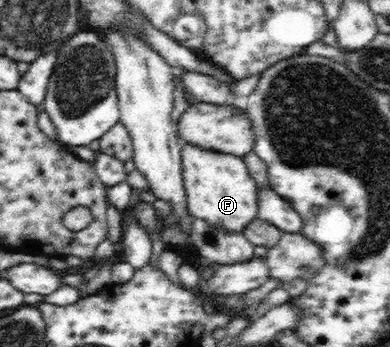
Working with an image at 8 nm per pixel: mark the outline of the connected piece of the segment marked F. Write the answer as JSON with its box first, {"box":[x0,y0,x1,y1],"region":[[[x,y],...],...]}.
{"box":[180,143,259,233],"region":[[[195,143],[194,146],[184,144],[180,156],[185,202],[189,214],[227,232],[242,233],[242,230],[258,216],[259,193],[258,184],[250,177],[242,156],[208,149]]]}

